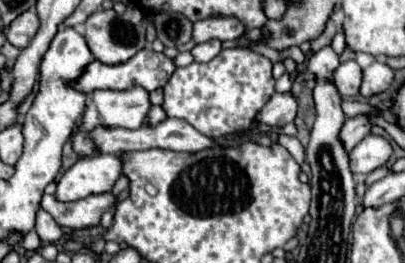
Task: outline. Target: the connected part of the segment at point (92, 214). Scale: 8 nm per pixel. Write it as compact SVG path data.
M111 192L87 196L79 202L55 202L55 196L45 194L41 200L41 208L47 210L57 224L70 229L91 228L99 224L101 216L107 210L115 210L117 198Z

